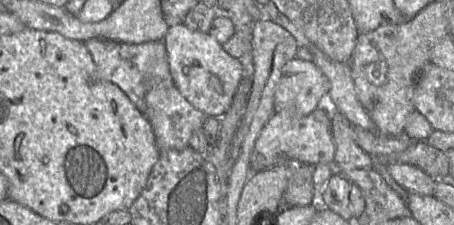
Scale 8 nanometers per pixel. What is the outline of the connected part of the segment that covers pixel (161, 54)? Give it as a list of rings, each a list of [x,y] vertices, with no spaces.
[[[93,38],[84,44],[91,53],[96,66],[91,81],[104,80],[117,85],[141,112],[145,110],[145,95],[150,88],[175,85],[170,73],[167,51],[163,40],[127,44]]]

